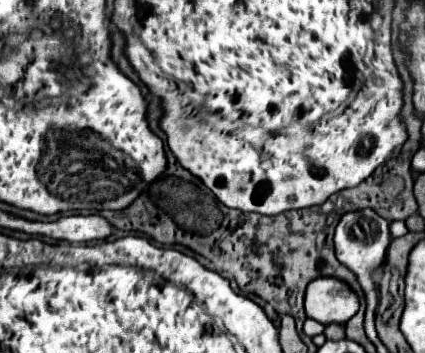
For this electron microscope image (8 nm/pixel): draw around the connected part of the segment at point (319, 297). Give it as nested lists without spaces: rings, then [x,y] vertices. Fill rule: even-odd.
[[[318,277],[306,287],[306,317],[330,325],[344,325],[360,307],[356,293],[340,279]]]

